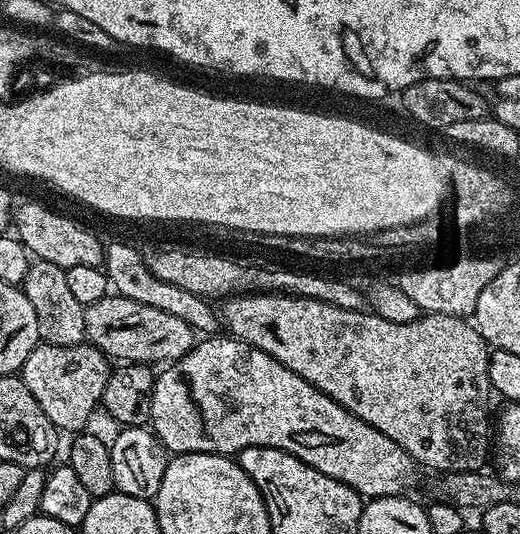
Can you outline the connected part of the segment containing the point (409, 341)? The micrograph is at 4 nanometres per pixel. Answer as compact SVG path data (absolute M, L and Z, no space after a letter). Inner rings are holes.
M245 292L240 296L233 296L224 303L225 307L220 307L219 314L223 319L223 326L232 337L240 338L241 341L267 352L279 364L291 368L307 384L319 388L331 400L335 400L343 408L347 408L359 420L371 424L383 436L395 440L403 452L407 452L413 457L413 461L418 467L429 470L441 470L440 472L452 472L454 470L475 470L480 471L481 466L491 454L491 418L489 422L489 398L491 399L491 387L489 384L489 356L491 347L482 336L480 330L472 321L455 314L426 314L422 313L420 318L407 324L395 324L391 320L383 320L375 312L365 310L344 310L338 306L332 306L326 302L320 302L314 298L296 298L294 294L283 294L280 292Z

